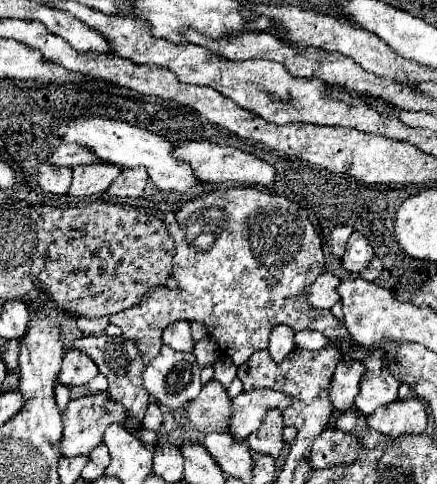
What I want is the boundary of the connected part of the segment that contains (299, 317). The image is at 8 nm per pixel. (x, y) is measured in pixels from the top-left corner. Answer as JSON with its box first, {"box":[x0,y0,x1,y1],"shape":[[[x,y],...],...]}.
{"box":[109,186,351,366],"shape":[[[251,186],[219,188],[179,208],[179,212],[175,212],[175,222],[169,224],[167,230],[175,242],[171,276],[177,280],[177,288],[171,290],[167,286],[151,286],[135,306],[109,316],[111,322],[123,330],[125,338],[137,340],[145,362],[151,362],[159,354],[163,346],[163,330],[177,320],[203,322],[209,330],[209,336],[217,340],[221,352],[229,356],[235,366],[247,362],[253,352],[265,350],[271,328],[279,324],[287,324],[295,332],[303,328],[321,330],[331,342],[351,342],[345,326],[339,324],[331,310],[319,310],[307,304],[307,288],[323,272],[325,258],[321,240],[309,222],[307,212],[299,204],[287,200],[285,196]]]}

